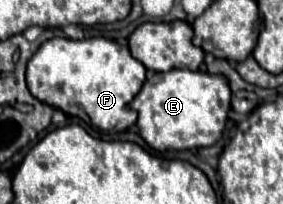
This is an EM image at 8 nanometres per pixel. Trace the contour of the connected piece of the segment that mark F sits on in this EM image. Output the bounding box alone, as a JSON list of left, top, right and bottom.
[27,37,145,131]

